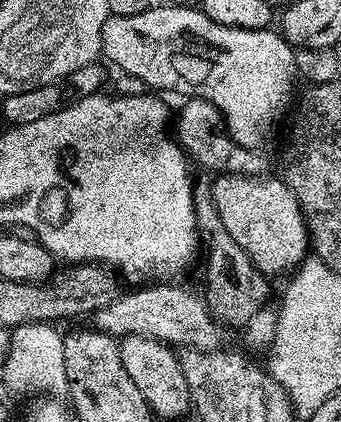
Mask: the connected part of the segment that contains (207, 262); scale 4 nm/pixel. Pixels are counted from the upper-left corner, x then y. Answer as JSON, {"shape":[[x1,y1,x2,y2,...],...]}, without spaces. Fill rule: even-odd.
{"shape":[[202,169,198,174,192,179,192,192,194,194,196,231,199,233,203,251,201,264,203,260,203,284,207,287,206,303,215,310,223,307,223,312,227,316,251,317,268,301,266,300,268,277,257,271,241,246,230,237,229,232,222,225,212,198,214,173]]}

